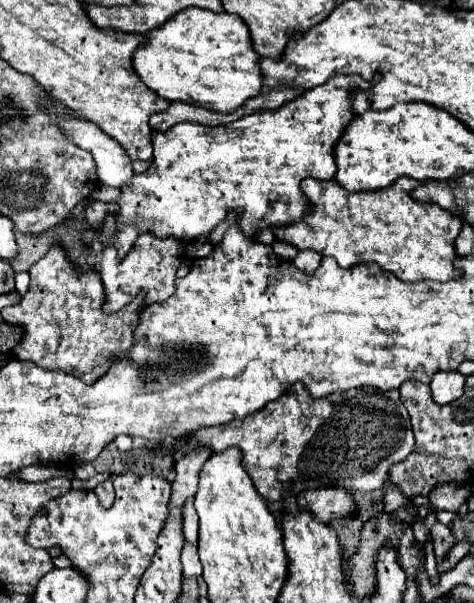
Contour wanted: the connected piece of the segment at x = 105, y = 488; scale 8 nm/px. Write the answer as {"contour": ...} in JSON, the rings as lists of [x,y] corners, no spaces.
{"contour":[[[111,479],[99,483],[93,491],[95,491],[95,495],[99,497],[99,503],[101,503],[103,507],[109,509],[109,507],[113,505],[113,501],[115,501],[115,489],[113,489],[113,481],[111,481]]]}

